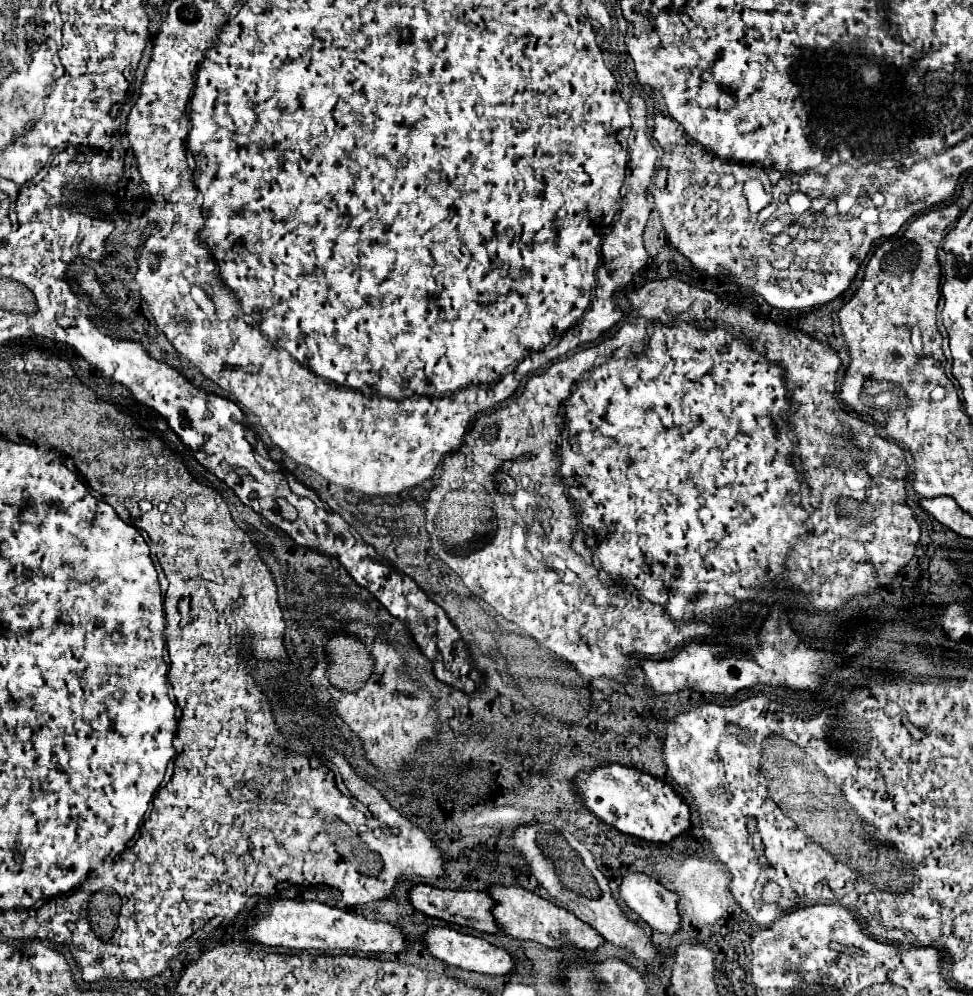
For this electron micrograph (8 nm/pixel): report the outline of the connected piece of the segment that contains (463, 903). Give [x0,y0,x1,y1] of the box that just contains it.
[411,884,499,934]

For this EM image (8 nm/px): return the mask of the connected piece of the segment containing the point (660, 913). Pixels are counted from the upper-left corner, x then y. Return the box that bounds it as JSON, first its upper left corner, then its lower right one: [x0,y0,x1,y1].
[619,872,681,936]

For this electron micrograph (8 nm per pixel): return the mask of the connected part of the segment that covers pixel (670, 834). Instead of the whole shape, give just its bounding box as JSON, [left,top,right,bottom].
[577,764,691,842]

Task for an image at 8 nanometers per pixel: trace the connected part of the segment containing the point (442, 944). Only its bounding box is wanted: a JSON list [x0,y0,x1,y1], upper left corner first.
[425,926,515,976]

